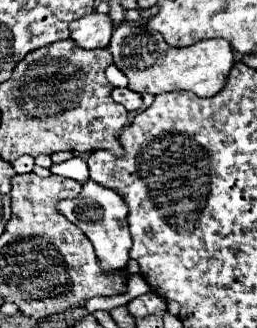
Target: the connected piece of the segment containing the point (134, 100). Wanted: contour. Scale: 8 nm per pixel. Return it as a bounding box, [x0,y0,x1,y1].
[111,87,143,111]

